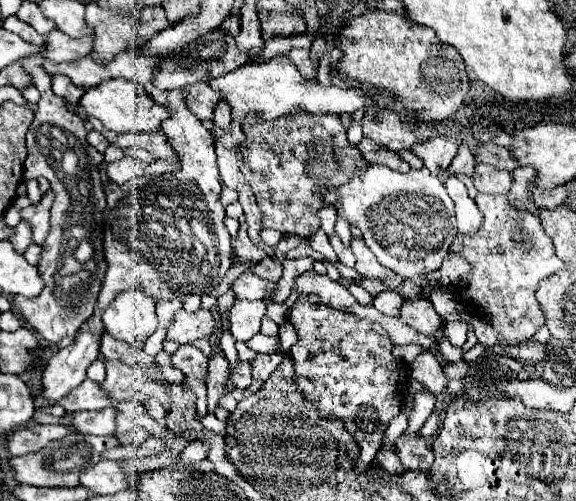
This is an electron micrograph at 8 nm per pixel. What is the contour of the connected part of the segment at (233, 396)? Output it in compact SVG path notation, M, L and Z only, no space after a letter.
M252 382L252 386L250 388L246 388L246 390L234 390L234 392L230 392L230 394L226 394L226 396L222 396L220 398L220 406L222 408L226 408L226 410L234 410L236 408L236 404L242 400L242 398L246 398L246 396L250 396L250 394L254 394L260 386L262 386L264 382Z

